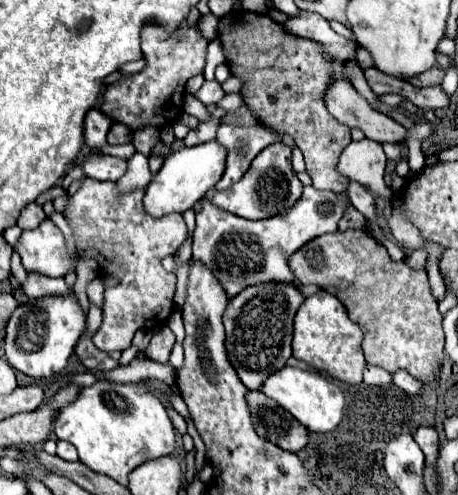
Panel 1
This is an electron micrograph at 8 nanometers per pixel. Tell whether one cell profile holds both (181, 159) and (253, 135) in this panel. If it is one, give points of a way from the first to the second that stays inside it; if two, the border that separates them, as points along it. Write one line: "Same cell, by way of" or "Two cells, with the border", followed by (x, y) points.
Two cells, with the border (214, 190), (215, 185), (218, 183), (218, 180), (220, 180), (225, 170), (225, 148), (221, 147), (221, 144), (218, 144), (215, 140)

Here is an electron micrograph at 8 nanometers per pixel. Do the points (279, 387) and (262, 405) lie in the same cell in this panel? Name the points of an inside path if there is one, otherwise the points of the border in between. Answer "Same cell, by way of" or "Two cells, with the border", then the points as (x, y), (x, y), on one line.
Two cells, with the border (260, 389), (268, 398), (274, 400), (278, 406), (290, 412), (300, 424), (303, 424), (309, 430), (309, 433)

